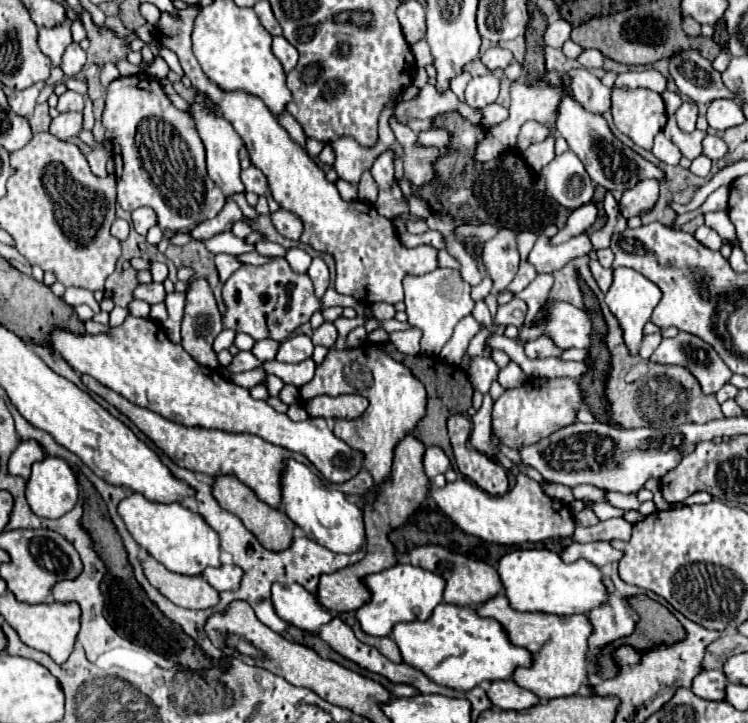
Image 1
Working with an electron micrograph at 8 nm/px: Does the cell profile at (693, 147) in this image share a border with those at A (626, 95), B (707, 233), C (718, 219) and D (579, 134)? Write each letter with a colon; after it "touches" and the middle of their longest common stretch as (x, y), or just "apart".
A: touches (665, 123)
B: apart
C: apart
D: apart

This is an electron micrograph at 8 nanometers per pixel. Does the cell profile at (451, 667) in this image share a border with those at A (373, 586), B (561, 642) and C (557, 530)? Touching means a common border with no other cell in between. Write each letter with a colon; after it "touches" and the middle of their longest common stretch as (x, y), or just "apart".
A: touches (415, 620)
B: touches (507, 639)
C: apart

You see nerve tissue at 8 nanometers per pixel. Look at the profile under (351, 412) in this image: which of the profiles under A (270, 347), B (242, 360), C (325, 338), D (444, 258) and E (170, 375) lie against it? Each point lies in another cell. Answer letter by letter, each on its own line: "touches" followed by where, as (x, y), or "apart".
A: apart
B: apart
C: apart
D: apart
E: touches (321, 417)

